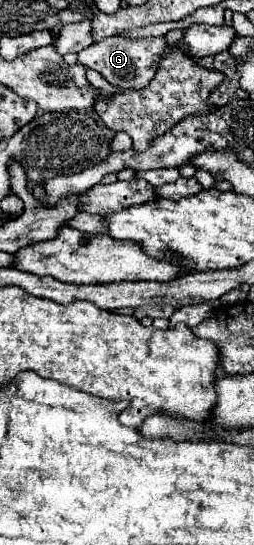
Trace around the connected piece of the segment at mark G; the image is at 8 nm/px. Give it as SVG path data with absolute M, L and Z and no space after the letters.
M108 36L100 42L90 44L78 54L78 62L100 72L112 86L122 86L126 90L130 88L144 88L154 78L154 72L158 68L158 60L164 54L164 40L162 38L124 38L124 36Z

